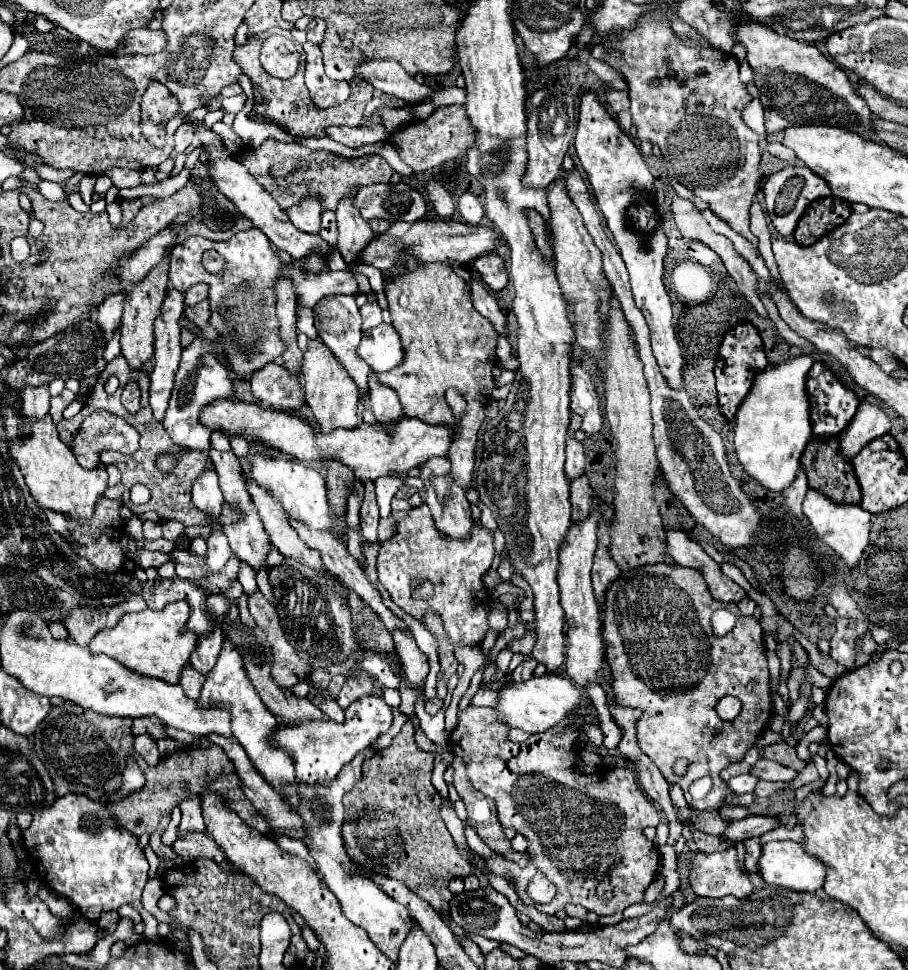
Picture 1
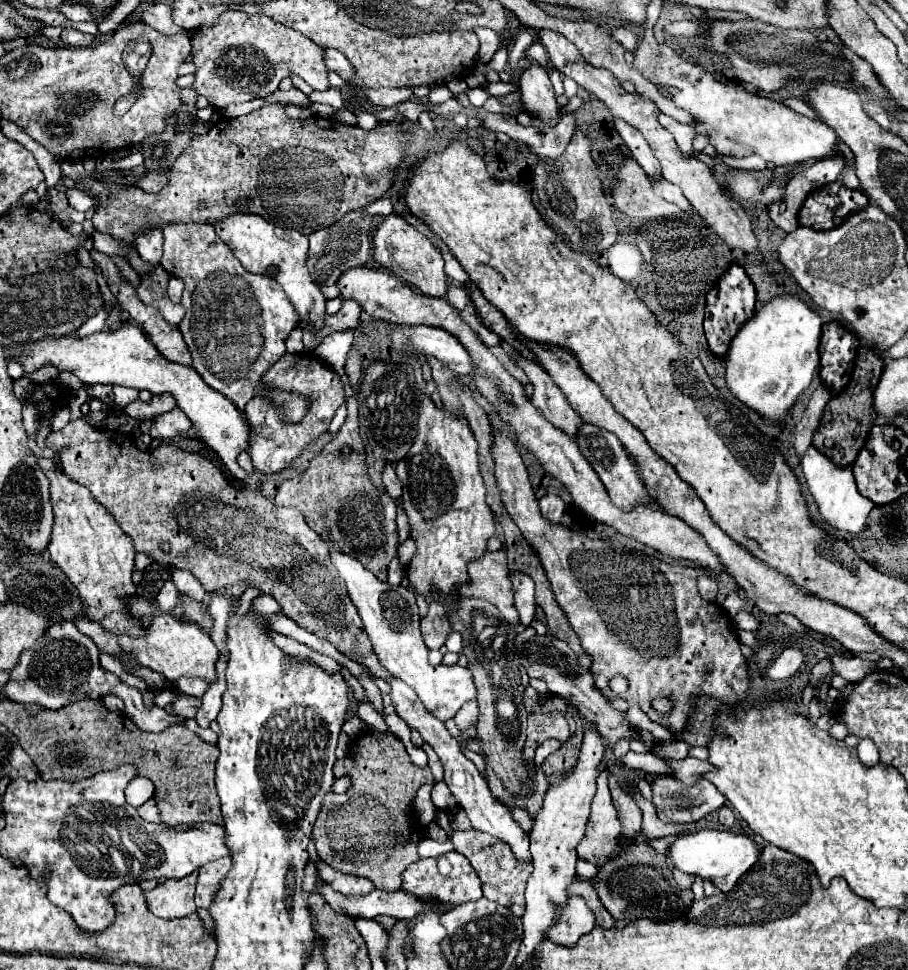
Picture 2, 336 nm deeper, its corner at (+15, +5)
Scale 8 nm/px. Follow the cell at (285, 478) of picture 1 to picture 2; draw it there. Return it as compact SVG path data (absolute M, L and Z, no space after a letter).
M329 539L327 545L331 553L331 563L345 581L347 593L359 611L363 629L373 643L379 663L391 675L403 679L409 687L413 687L417 697L421 699L421 703L431 715L435 715L441 721L453 719L463 703L473 701L477 697L477 687L473 683L473 673L469 671L469 667L429 665L427 661L429 649L425 647L421 631L419 631L419 609L417 609L413 591L407 591L401 585L393 587L379 581L371 571L367 571L361 563L357 563L355 555L343 553L333 539Z

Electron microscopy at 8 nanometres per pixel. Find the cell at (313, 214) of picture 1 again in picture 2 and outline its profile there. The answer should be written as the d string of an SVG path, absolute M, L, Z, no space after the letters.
M233 213L229 219L223 219L215 223L217 235L231 247L235 257L241 261L241 265L251 271L265 275L271 267L275 267L273 279L283 287L287 297L291 299L297 315L299 325L305 329L307 325L313 325L315 331L321 331L325 327L325 295L321 293L321 287L311 279L307 269L307 257L309 257L309 243L307 237L293 229L281 229L269 221L265 221L259 215L251 213Z

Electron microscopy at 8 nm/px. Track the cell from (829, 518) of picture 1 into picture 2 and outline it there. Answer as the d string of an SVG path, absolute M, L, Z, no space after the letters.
M809 447L801 459L801 469L803 469L803 477L807 481L809 493L813 495L813 501L817 503L821 519L839 531L845 531L851 535L861 533L865 529L865 519L867 519L869 511L875 507L875 503L865 499L857 491L851 467L841 469L835 463L831 463L825 455L815 451L815 447Z

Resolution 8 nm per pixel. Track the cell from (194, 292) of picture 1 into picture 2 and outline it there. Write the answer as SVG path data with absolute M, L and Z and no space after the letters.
M171 277L171 279L169 279L169 287L167 287L167 295L169 295L169 299L171 299L173 303L179 303L179 301L181 301L181 291L183 291L181 279Z

